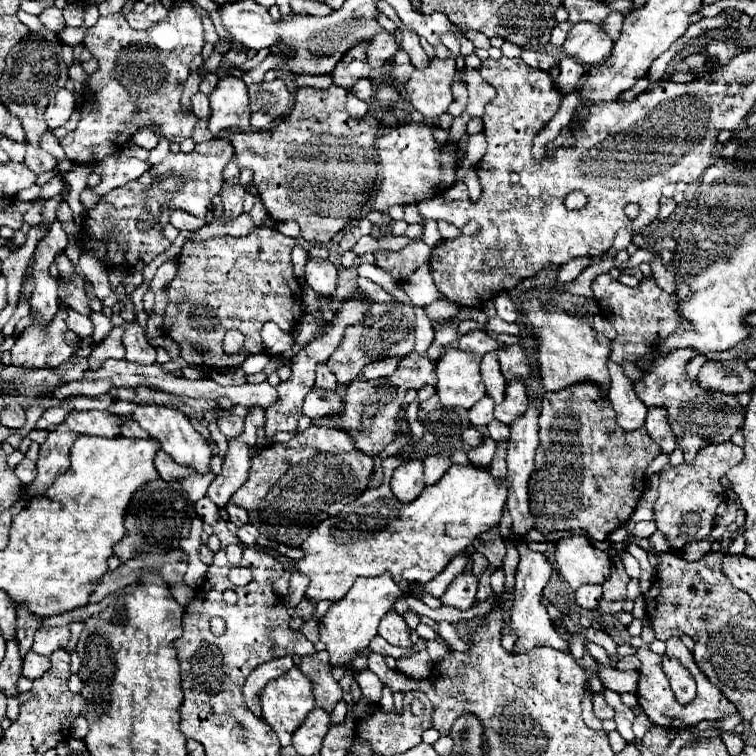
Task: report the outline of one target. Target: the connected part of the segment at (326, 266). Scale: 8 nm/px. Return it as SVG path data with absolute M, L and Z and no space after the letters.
M308 253L306 261L306 283L320 295L332 295L338 281L338 271L328 259L314 259Z

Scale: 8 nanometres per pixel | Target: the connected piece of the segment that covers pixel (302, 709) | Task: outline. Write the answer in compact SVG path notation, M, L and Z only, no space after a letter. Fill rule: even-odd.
M294 665L288 673L284 673L282 677L270 681L260 691L260 703L262 703L262 717L276 731L276 735L280 739L280 745L288 747L288 745L292 745L292 735L298 729L298 725L302 725L306 715L314 709L312 683L310 683L310 679L306 675L300 673L298 666Z

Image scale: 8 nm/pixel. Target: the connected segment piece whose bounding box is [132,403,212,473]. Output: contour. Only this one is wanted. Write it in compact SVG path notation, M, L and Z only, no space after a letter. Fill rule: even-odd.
M140 403L136 407L136 411L132 413L132 419L138 421L138 425L142 429L146 429L154 439L158 439L162 443L162 451L168 453L176 463L180 465L190 465L192 469L196 469L198 473L206 473L210 469L210 455L212 449L208 445L208 439L202 437L186 419L186 415L176 409L176 407L168 407L168 405L156 405L156 403Z

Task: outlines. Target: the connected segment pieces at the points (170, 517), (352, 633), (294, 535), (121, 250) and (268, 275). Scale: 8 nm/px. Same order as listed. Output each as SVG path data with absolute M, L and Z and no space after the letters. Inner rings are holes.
M164 479L152 481L132 497L126 513L126 537L116 543L114 553L118 555L120 563L126 563L128 559L142 553L164 555L180 547L182 537L190 535L190 525L194 517L196 517L194 503L190 501L188 493L182 489L178 481L172 483Z
M382 573L378 577L358 577L346 597L332 603L320 623L320 641L326 643L330 665L350 663L360 653L360 649L368 647L370 639L378 633L378 623L382 615L400 599L400 595L402 589L394 583L390 573Z
M310 425L288 443L274 443L264 449L264 453L254 455L248 481L230 501L248 511L250 523L260 535L276 543L300 547L322 519L338 515L344 505L352 503L368 487L372 473L374 457L356 451L354 439L350 439L348 431ZM318 447L338 449L320 451Z
M226 139L198 143L194 151L170 153L162 163L152 165L136 181L112 189L92 211L86 213L82 223L82 249L94 249L96 257L108 267L132 267L136 259L150 263L170 245L160 233L168 223L168 209L182 209L204 219L212 197L222 189L222 171L233 153L234 149Z
M257 227L244 237L212 237L204 241L186 241L182 245L178 273L170 289L188 299L182 305L168 303L164 311L164 329L178 345L186 345L182 347L184 361L214 369L240 367L248 355L264 351L260 331L266 321L278 323L282 331L292 331L296 327L304 311L302 289L294 279L290 263L292 247L292 237L269 227ZM230 329L238 329L246 337L240 361L224 361L222 341ZM196 347L204 351L200 357Z

